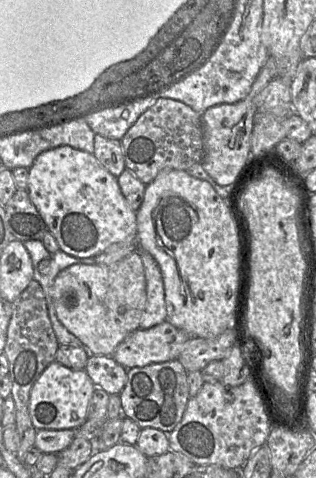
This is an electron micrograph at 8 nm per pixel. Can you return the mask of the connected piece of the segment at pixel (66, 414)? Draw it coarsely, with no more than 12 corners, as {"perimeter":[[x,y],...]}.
{"perimeter":[[52,362],[30,392],[36,430],[77,429],[95,385]]}

